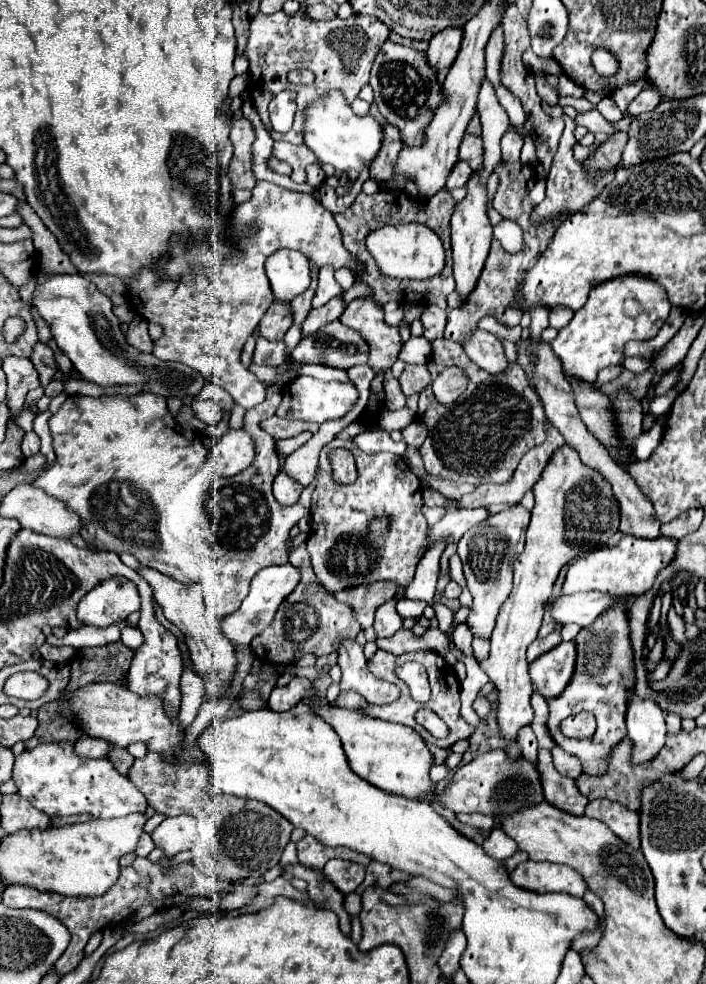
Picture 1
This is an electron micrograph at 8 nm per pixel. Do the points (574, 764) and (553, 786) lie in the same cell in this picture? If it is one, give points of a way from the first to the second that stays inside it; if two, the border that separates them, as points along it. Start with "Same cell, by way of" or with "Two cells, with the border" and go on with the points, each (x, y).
Two cells, with the border (551, 750), (554, 767), (562, 775), (565, 775), (566, 777), (575, 780)

